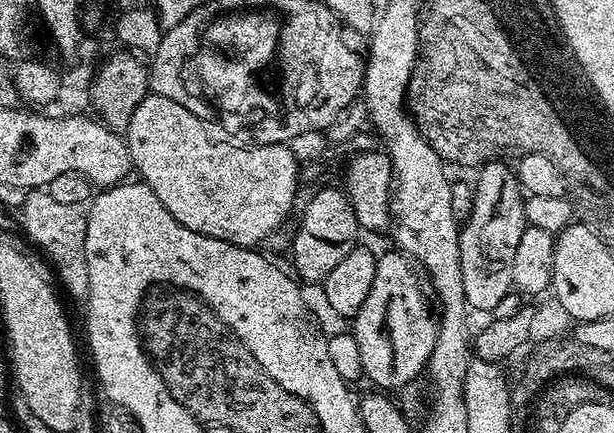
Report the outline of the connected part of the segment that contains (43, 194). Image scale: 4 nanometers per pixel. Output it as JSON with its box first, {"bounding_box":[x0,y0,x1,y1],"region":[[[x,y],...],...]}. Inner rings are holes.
{"bounding_box":[20,189,88,300],"region":[[[30,189],[23,197],[20,215],[25,238],[48,260],[57,282],[64,291],[66,286],[72,298],[85,300],[88,285],[88,267],[84,261],[86,211],[76,205],[63,205],[61,201],[55,201],[45,189]]]}

